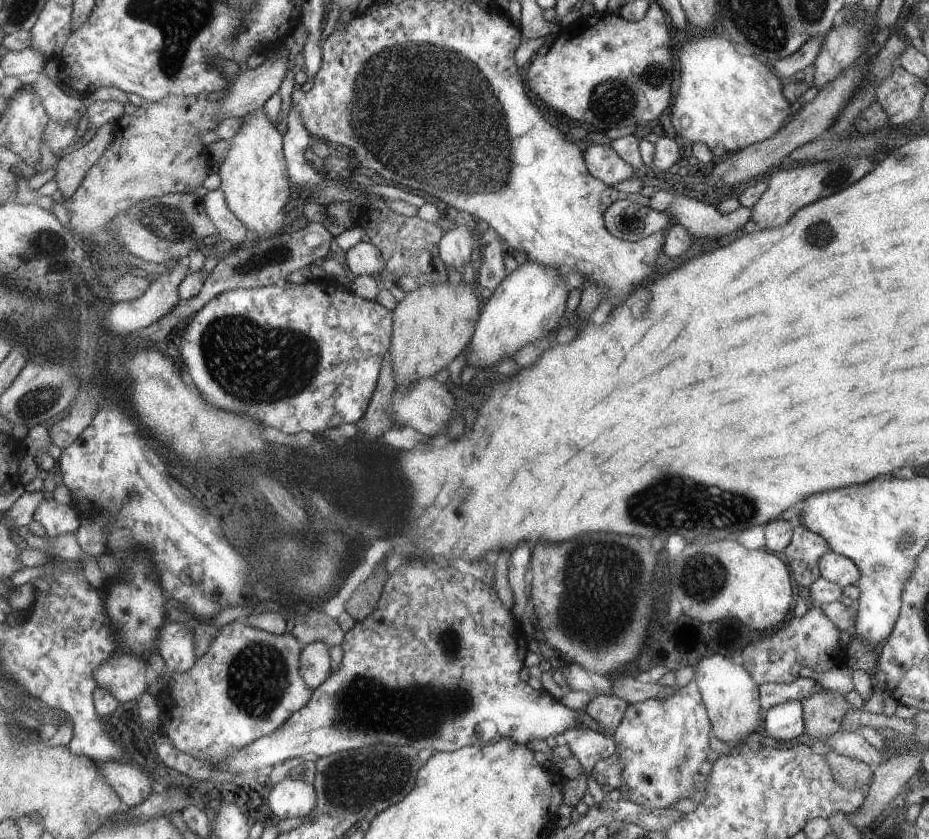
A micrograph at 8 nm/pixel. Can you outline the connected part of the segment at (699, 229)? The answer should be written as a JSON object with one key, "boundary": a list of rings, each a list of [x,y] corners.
{"boundary":[[[659,190],[652,194],[650,199],[651,207],[658,213],[668,212],[673,218],[674,223],[681,225],[683,228],[688,229],[690,234],[696,236],[702,240],[717,240],[721,236],[728,236],[732,232],[738,232],[738,230],[744,229],[744,226],[748,224],[748,220],[752,216],[752,208],[745,208],[740,206],[736,211],[722,215],[714,206],[706,206],[702,202],[692,197],[684,196],[682,193],[670,193],[665,190]]]}

